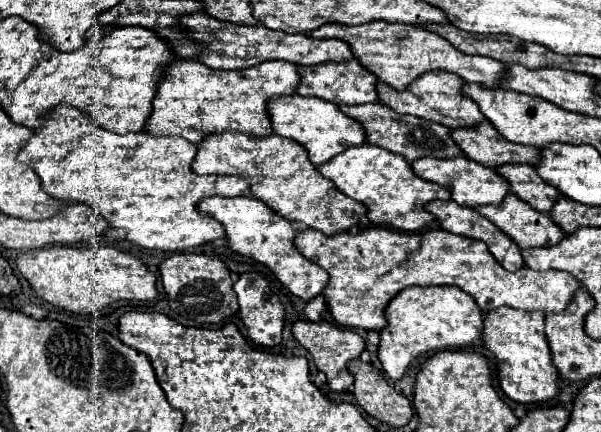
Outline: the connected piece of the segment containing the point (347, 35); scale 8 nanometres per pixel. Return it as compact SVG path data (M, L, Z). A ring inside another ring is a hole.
M374 20L360 26L324 24L318 30L306 32L306 36L344 40L350 46L354 58L364 68L368 68L368 72L372 72L380 82L396 90L408 88L418 76L430 70L446 70L460 76L464 82L476 82L484 88L500 88L500 78L504 72L502 62L484 58L484 56L462 54L460 50L452 48L452 44L448 44L448 40L444 40L442 36L436 36L434 32L428 32L424 28L416 28L410 24L388 24L384 20Z

